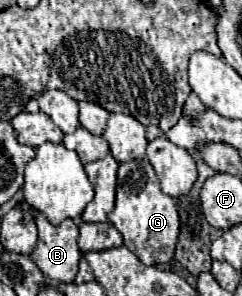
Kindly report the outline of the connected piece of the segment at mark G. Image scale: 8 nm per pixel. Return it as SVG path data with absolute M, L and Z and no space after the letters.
M130 160L120 164L118 188L116 188L116 208L108 214L108 220L118 228L124 238L124 246L130 248L142 264L156 266L166 264L174 258L180 218L176 210L176 200L160 190L160 180L148 160Z

